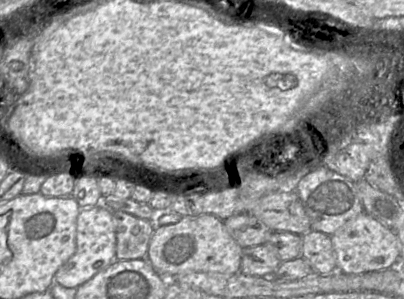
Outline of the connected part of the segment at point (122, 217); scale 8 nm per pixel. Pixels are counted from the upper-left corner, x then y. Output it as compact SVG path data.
M123 211L111 212L116 230L116 259L146 258L153 223Z

